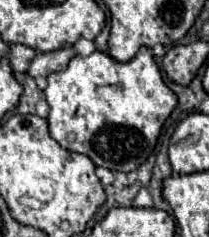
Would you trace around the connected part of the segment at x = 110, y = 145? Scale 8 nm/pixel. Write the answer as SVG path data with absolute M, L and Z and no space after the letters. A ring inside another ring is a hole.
M141 48L129 62L115 62L103 52L93 52L87 58L75 56L69 60L65 70L47 76L45 100L49 104L47 122L51 138L71 152L89 156L95 166L103 166L113 172L131 172L149 158L163 122L177 104L177 98L165 86L149 48Z

